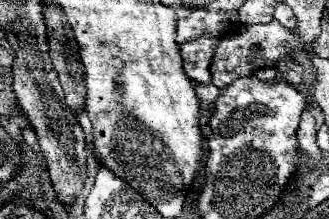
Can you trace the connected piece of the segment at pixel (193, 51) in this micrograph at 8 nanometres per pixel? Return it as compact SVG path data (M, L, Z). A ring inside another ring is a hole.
M199 37L195 41L181 45L181 57L183 57L183 69L195 83L211 83L209 75L209 63L211 53L215 51L215 45L219 45L221 39L213 37Z

